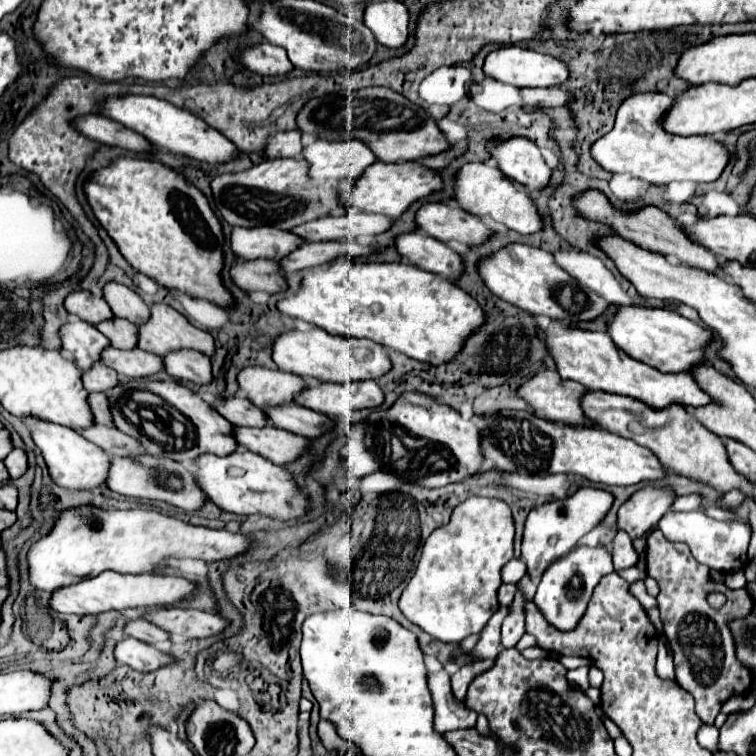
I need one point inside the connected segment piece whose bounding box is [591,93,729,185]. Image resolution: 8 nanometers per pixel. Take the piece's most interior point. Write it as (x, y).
(637, 145)

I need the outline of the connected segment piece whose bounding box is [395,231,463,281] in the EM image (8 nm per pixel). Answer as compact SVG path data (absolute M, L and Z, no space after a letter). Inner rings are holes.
M421 231L397 235L395 249L405 261L409 261L425 271L439 273L451 281L463 269L463 261L459 257L459 253L451 251L445 243L441 243L433 237L427 237Z

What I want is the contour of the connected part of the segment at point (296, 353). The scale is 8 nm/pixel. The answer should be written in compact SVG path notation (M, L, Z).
M319 327L311 331L293 329L281 333L273 343L273 361L281 371L289 371L295 375L309 375L319 381L337 381L337 383L379 379L391 369L389 355L375 341L331 335Z

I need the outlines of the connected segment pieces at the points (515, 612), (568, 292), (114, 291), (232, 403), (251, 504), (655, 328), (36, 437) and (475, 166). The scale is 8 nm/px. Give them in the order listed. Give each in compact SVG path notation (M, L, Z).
M521 591L515 593L513 603L509 605L509 615L503 621L501 627L501 645L503 647L515 647L515 643L521 639L521 635L525 633L525 605L529 601L525 599L525 595Z
M509 243L499 251L481 257L477 263L477 271L483 277L483 283L497 297L529 311L531 315L545 315L549 319L559 319L567 323L595 319L607 309L607 301L601 299L595 291L579 285L575 277L563 271L551 253L529 247L525 243Z
M109 281L103 287L103 297L113 309L115 317L123 317L127 321L133 321L135 325L141 325L149 319L149 305L123 283Z
M223 397L221 403L211 405L211 407L233 425L247 425L247 427L267 425L267 419L263 417L263 411L255 405L251 405L247 399Z
M237 449L231 455L199 455L195 459L195 483L219 509L235 515L255 515L263 513L273 519L295 519L307 509L307 497L297 489L291 473L285 467L271 463L269 459Z
M619 305L613 319L607 323L607 333L629 357L657 367L663 373L691 371L693 365L703 363L703 349L711 341L709 331L681 317L677 311L661 307L647 309L639 305Z
M21 417L21 423L27 427L35 447L41 451L51 479L65 489L97 489L105 487L105 473L109 469L109 457L101 447L95 443L83 439L77 431L65 427L65 425L55 425L51 421L39 421L37 417Z
M479 161L465 163L457 171L455 199L457 199L459 207L469 211L471 215L489 215L495 221L503 223L505 227L509 227L521 235L529 235L529 233L535 233L541 229L541 219L537 215L537 207L535 207L533 199L525 193L523 185L503 177L503 173L499 169L489 167L485 163L479 163Z

